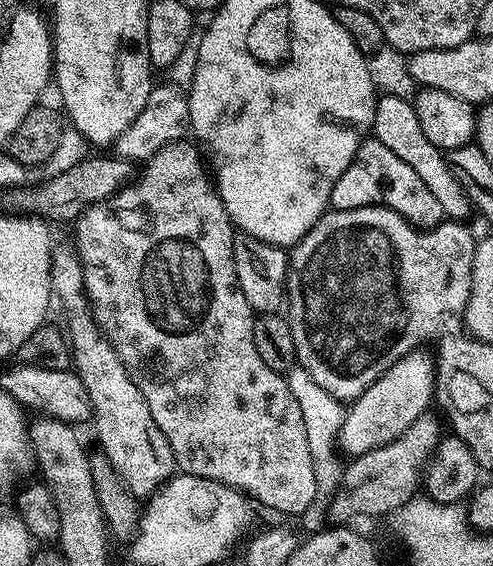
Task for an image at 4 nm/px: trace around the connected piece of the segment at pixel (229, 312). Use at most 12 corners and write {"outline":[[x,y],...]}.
{"outline":[[200,149],[74,221],[87,299],[176,469],[299,518]]}

